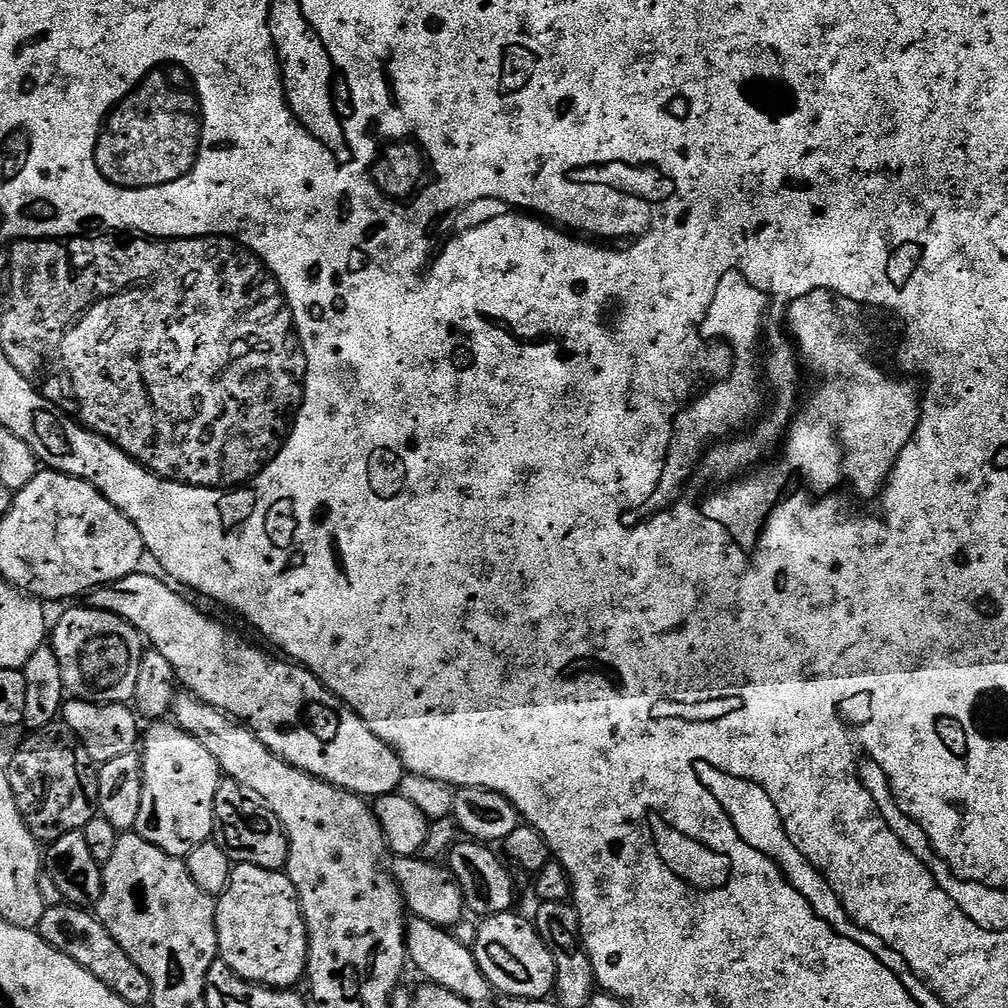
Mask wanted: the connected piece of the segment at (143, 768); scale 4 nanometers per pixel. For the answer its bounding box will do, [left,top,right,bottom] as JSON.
[134,722,222,858]

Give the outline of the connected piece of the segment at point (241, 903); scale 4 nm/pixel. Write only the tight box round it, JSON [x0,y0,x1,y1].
[216,864,308,990]

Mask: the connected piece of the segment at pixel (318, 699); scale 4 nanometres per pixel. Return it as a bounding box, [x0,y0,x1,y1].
[90,570,406,798]

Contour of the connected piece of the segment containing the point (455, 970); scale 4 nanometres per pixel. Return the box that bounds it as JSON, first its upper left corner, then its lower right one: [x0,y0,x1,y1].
[404,919,494,1006]

